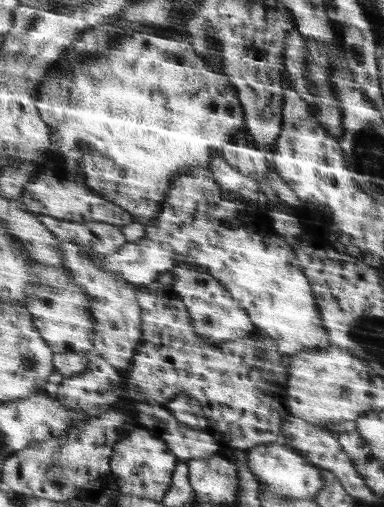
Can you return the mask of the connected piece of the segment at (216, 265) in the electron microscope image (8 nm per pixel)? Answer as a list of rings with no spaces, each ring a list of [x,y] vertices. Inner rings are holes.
[[[197,167],[193,173],[173,177],[161,215],[147,225],[143,240],[127,243],[118,253],[110,255],[91,246],[84,248],[95,262],[101,262],[105,270],[121,274],[137,291],[153,285],[162,274],[181,263],[209,269],[248,310],[258,330],[277,341],[289,370],[294,354],[334,346],[317,305],[316,291],[294,247],[272,227],[265,212],[253,207],[240,194],[221,187],[212,168]]]

